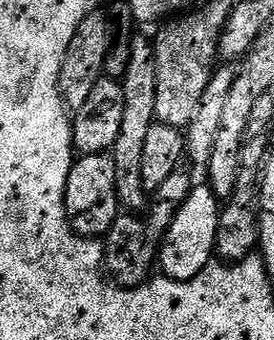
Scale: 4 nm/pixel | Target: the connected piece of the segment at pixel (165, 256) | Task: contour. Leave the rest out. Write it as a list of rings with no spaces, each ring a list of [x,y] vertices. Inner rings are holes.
[[[195,185],[190,196],[177,207],[175,217],[171,226],[165,234],[158,250],[160,262],[167,277],[176,280],[188,280],[198,275],[207,267],[210,262],[208,258],[214,256],[217,251],[216,240],[220,226],[220,216],[222,211],[221,201],[216,195],[211,185]],[[208,258],[208,259],[204,259]],[[196,262],[196,263],[195,263]]]

